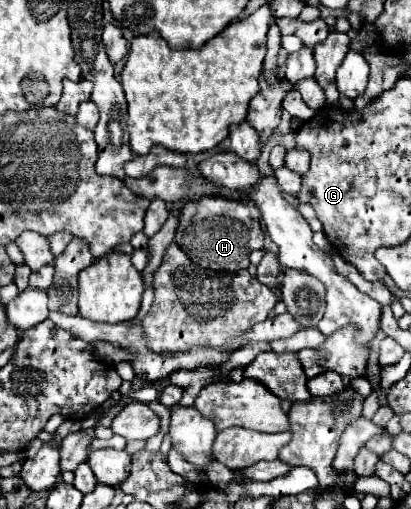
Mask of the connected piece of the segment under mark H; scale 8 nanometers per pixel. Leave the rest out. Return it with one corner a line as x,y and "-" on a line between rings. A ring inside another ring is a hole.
207,196
201,200
189,200
183,204
179,214
179,226
175,232
175,242
187,256
215,272
237,272
249,266
249,254
263,248
263,230
259,222
259,210
251,202
223,200
219,196

